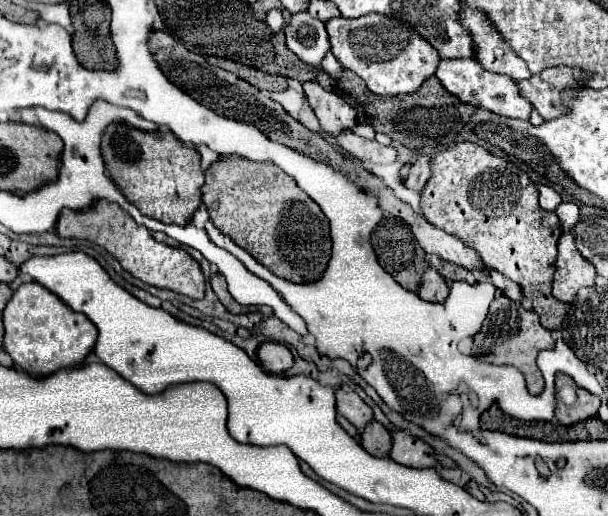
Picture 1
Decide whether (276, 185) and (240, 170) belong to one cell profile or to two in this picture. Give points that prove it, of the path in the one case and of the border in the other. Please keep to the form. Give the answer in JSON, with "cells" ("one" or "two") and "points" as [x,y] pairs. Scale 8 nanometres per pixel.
{"cells":"one","points":[[258,175]]}

